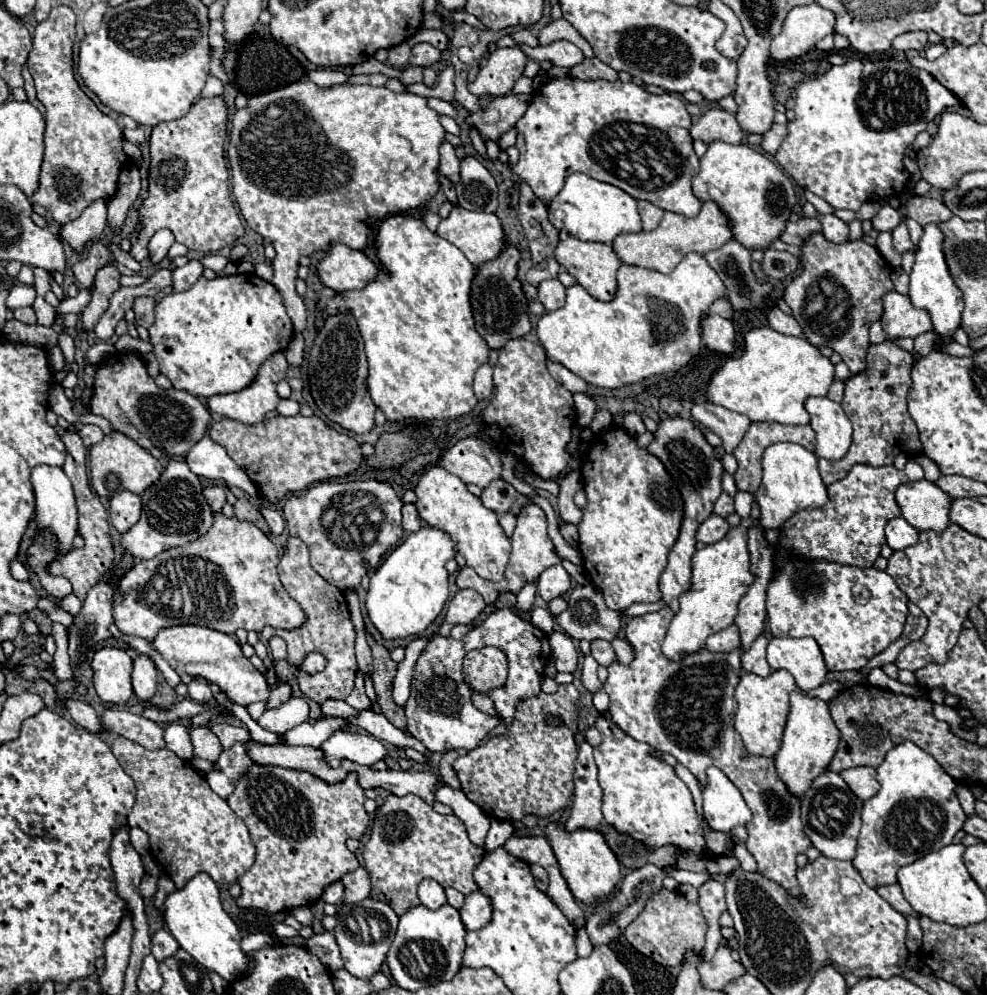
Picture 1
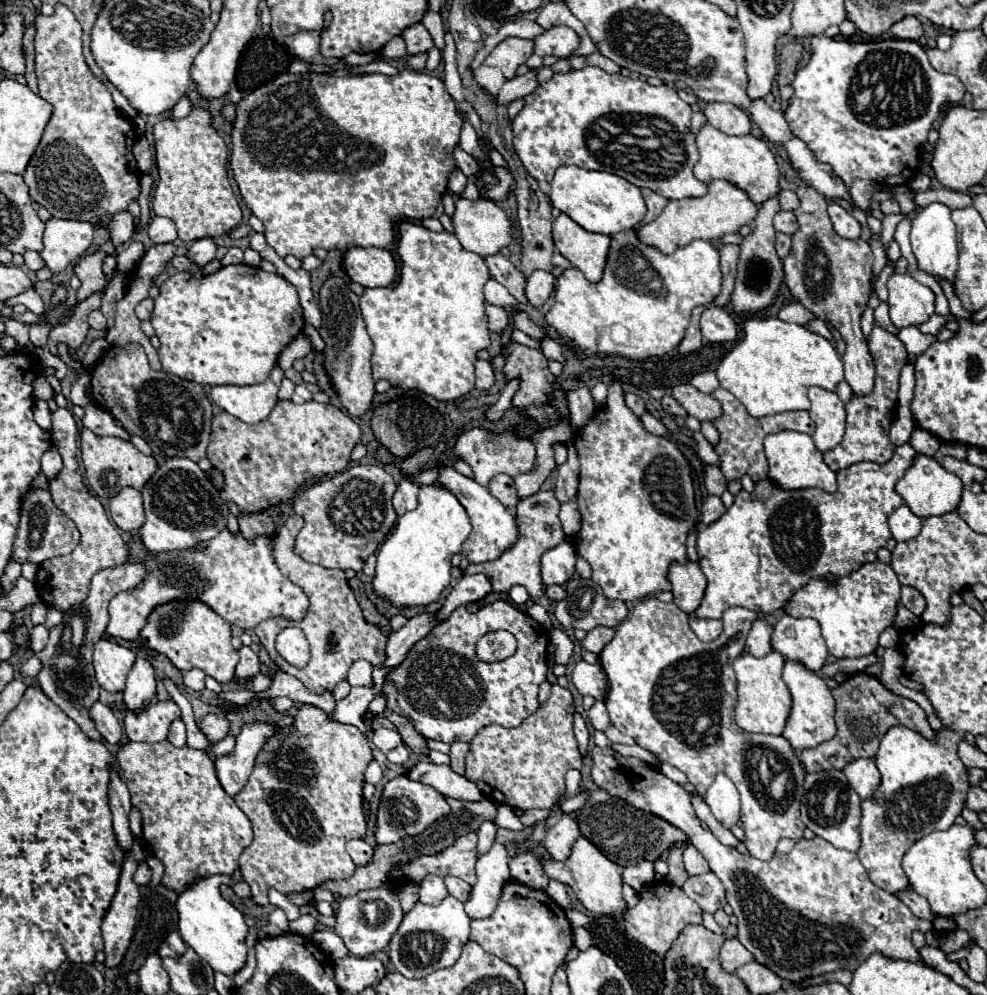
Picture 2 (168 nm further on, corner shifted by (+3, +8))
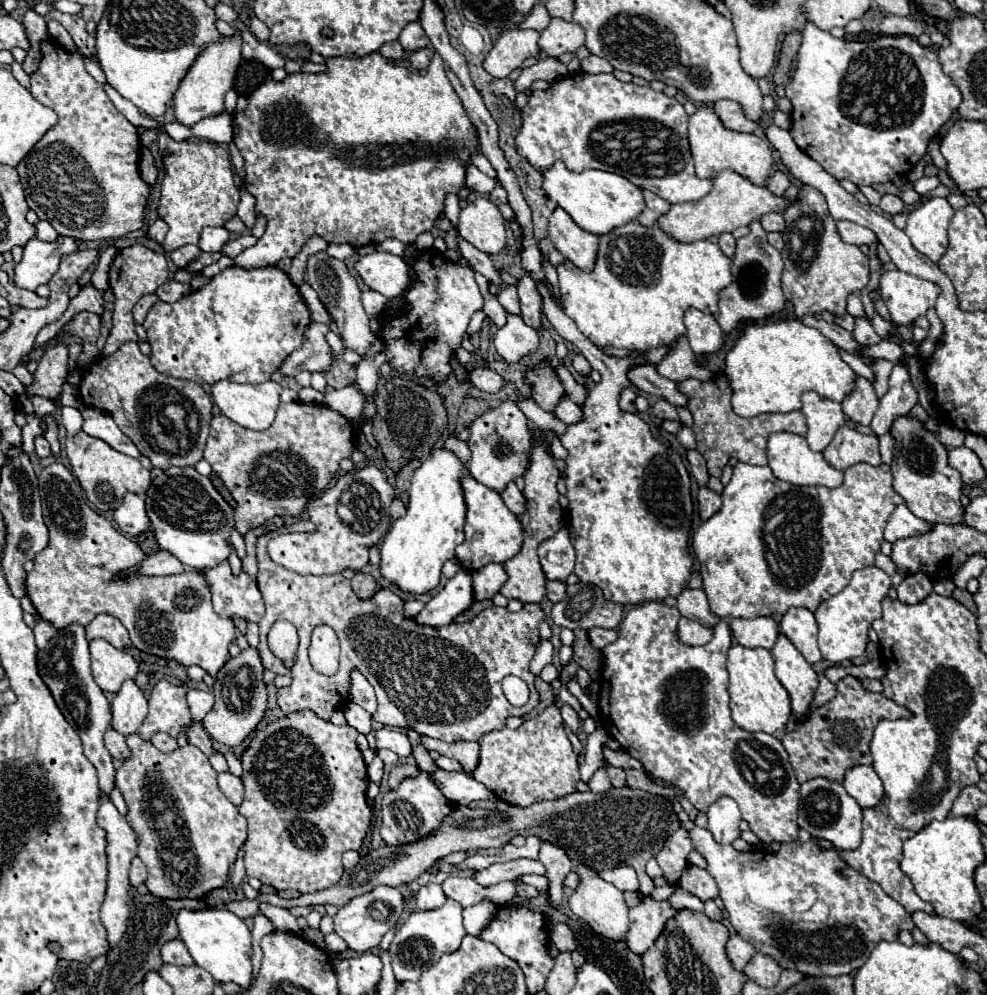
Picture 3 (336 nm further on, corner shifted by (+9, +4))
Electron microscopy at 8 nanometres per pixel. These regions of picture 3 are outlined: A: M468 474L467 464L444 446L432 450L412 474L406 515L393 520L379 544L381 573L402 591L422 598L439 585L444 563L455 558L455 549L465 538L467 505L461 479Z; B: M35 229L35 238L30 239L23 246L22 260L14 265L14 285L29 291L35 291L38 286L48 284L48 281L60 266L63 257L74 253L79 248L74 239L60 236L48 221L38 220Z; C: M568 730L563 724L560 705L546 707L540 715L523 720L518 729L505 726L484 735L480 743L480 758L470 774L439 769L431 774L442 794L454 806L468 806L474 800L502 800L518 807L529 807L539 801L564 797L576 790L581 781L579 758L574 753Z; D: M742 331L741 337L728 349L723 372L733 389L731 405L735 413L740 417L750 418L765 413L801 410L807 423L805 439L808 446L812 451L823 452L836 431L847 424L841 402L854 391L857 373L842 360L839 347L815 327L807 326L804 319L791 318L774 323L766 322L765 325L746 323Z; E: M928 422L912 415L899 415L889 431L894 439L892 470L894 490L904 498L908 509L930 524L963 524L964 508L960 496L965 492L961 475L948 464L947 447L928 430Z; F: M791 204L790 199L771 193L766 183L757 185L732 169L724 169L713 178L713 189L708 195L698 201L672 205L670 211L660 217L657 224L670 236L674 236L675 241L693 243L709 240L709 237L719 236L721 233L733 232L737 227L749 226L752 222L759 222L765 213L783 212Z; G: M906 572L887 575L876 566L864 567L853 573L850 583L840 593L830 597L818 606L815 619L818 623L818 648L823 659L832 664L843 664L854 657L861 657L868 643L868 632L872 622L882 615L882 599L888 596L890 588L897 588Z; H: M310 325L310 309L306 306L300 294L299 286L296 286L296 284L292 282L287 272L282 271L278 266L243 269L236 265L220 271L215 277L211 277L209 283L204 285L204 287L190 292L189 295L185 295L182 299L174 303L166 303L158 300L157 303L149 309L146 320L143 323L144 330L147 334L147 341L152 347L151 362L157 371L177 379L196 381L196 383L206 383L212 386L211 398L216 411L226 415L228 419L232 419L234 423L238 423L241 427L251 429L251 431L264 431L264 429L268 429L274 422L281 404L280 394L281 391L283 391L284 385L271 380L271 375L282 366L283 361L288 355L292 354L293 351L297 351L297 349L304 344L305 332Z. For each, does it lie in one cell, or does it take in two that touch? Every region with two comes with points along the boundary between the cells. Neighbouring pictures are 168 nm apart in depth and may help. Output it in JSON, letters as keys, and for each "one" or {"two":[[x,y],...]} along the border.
{"A":"one","B":{"two":[[61,236],[53,241],[35,238]]},"C":{"two":[[471,773],[485,785],[499,799]]},"D":{"two":[[840,402],[824,398],[813,390],[808,390],[800,396],[801,409]]},"E":"one","F":"one","G":"one","H":{"two":[[270,380],[257,383],[242,383],[222,379],[211,385]]}}

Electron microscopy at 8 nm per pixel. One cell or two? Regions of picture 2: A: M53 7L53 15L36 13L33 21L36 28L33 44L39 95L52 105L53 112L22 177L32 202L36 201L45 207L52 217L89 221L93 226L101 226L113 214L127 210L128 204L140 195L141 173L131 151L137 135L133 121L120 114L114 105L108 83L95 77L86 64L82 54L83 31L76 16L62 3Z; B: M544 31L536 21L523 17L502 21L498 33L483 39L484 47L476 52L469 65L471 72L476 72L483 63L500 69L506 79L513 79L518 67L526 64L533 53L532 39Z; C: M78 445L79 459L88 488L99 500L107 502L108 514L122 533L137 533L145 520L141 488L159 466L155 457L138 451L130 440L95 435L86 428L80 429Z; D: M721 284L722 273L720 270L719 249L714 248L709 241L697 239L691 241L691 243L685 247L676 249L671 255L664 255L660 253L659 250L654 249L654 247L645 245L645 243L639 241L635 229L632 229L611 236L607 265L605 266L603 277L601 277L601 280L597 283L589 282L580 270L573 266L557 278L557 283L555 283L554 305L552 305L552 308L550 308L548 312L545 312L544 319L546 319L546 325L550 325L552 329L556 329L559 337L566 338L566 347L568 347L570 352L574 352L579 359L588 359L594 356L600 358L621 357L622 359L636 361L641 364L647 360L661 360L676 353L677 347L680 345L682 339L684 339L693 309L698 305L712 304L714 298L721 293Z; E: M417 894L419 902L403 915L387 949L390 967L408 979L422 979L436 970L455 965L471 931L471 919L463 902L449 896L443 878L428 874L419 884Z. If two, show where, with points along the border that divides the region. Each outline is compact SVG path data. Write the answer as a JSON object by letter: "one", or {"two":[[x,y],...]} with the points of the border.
{"A":"one","B":{"two":[[531,40],[519,36],[507,36],[485,57],[483,62]]},"C":{"two":[[140,490],[131,486],[124,486],[107,502]]},"D":"one","E":{"two":[[449,896],[446,896],[435,905],[419,902]]}}

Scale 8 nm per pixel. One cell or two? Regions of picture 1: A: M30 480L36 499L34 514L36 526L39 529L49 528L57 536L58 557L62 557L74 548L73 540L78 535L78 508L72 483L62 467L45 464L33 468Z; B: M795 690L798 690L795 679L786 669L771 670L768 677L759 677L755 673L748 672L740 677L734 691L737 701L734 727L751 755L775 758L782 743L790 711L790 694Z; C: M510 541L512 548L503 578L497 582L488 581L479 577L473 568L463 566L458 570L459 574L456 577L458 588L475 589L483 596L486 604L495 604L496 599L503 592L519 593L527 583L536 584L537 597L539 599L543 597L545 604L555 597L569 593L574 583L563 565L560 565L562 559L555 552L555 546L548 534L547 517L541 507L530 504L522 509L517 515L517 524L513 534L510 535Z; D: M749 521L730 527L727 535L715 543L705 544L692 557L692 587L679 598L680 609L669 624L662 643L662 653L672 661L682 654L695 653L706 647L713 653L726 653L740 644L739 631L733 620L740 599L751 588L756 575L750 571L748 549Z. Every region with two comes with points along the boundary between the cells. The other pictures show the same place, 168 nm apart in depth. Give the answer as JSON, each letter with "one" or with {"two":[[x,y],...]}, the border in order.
{"A":"one","B":"one","C":{"two":[[559,564],[549,566],[538,577],[536,583]]},"D":{"two":[[732,624],[713,632],[705,640],[704,646]]}}

